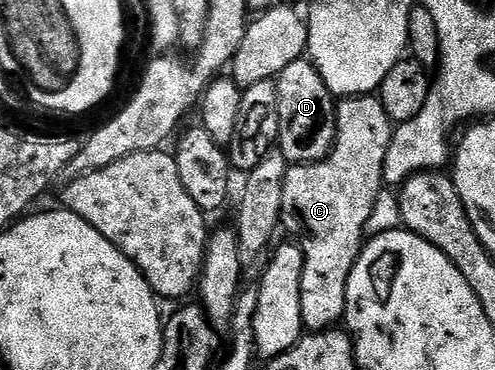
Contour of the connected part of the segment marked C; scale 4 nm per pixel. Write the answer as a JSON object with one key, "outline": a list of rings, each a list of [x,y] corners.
{"outline":[[[356,94],[342,99],[335,107],[335,143],[333,148],[327,153],[326,158],[320,162],[305,162],[302,164],[291,164],[287,167],[285,176],[285,192],[281,196],[283,205],[283,217],[281,219],[282,229],[288,230],[290,237],[303,249],[303,271],[301,272],[301,320],[308,331],[329,330],[338,327],[344,321],[347,313],[347,281],[349,272],[353,272],[353,264],[357,264],[359,254],[365,245],[365,235],[367,234],[367,221],[369,215],[375,210],[377,196],[384,193],[385,183],[383,181],[383,169],[385,168],[385,152],[389,152],[389,144],[393,133],[393,123],[391,117],[385,112],[385,108],[380,104],[378,97],[370,94]]]}

